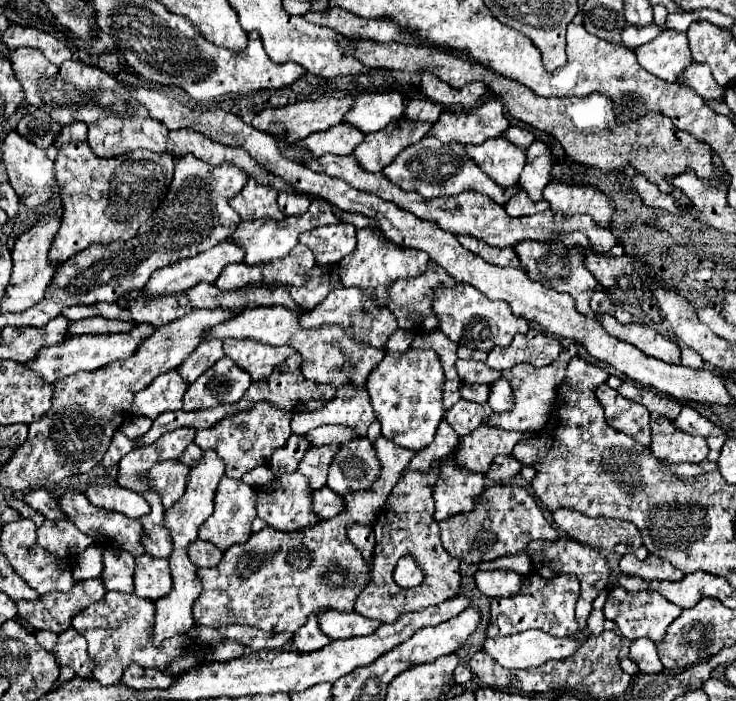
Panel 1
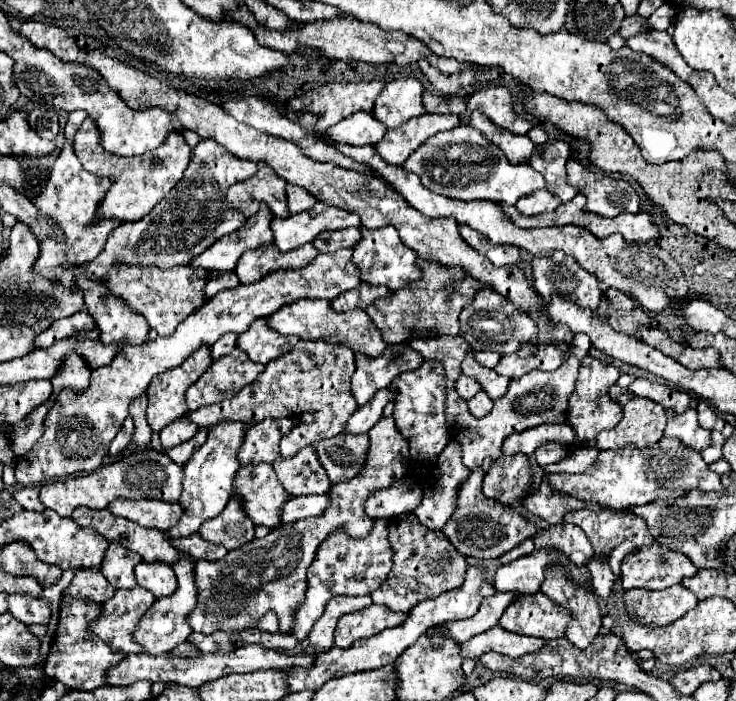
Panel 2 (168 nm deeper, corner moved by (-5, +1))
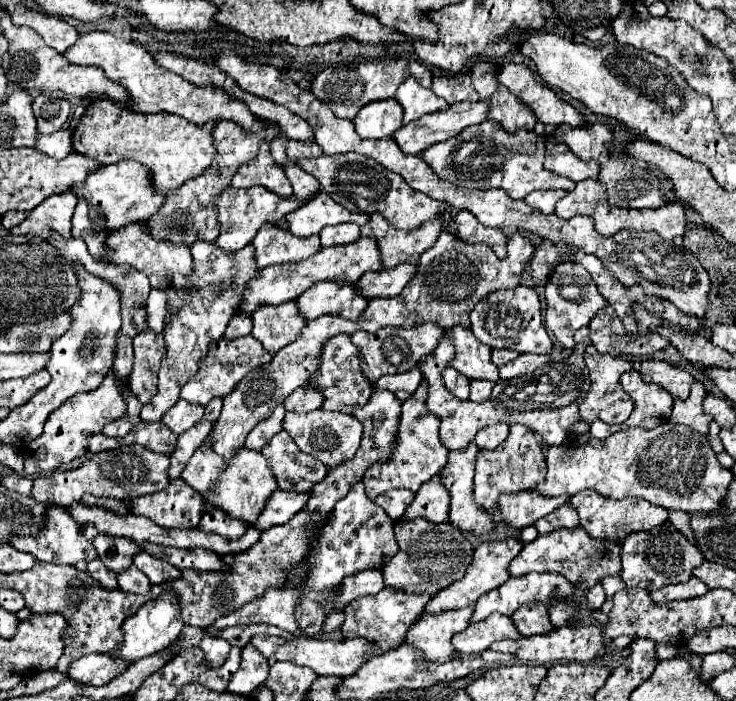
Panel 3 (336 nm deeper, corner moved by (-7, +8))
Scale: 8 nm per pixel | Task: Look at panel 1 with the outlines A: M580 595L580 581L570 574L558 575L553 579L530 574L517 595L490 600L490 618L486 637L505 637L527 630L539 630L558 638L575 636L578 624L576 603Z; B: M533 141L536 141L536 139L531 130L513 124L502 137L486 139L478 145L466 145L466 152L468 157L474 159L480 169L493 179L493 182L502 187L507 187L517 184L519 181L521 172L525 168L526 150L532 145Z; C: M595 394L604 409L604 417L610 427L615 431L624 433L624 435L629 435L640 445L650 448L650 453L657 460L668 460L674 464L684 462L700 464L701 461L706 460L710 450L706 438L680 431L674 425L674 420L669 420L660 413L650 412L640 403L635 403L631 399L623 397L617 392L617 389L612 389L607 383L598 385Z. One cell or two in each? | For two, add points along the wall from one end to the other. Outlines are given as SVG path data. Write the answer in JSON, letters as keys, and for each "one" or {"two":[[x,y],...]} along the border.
{"A":"one","B":{"two":[[502,137],[504,136],[511,142],[526,149]]},"C":{"two":[[650,412],[650,430],[650,447]]}}

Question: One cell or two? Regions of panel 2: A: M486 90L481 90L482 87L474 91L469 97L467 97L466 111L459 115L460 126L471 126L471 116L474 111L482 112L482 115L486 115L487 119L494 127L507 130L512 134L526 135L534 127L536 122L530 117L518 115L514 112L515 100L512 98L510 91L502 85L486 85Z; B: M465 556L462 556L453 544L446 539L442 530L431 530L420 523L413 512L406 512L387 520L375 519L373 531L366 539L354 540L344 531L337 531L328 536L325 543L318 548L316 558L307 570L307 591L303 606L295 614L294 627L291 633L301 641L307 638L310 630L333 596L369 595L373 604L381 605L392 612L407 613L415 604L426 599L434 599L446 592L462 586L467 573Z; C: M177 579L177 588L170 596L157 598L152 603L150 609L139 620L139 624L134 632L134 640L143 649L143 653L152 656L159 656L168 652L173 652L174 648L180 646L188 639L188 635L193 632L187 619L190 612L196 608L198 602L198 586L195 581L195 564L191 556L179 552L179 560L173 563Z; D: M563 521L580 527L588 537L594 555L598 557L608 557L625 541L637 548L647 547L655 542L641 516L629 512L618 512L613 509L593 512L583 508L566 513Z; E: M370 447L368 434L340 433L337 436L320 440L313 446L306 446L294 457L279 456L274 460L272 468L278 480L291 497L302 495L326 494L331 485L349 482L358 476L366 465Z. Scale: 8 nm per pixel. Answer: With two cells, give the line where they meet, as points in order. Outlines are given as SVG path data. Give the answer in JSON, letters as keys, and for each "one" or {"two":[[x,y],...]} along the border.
{"A":"one","B":{"two":[[387,520],[386,540],[391,551],[392,565],[385,580],[369,595]]},"C":"one","D":"one","E":{"two":[[313,446],[318,461],[331,484]]}}

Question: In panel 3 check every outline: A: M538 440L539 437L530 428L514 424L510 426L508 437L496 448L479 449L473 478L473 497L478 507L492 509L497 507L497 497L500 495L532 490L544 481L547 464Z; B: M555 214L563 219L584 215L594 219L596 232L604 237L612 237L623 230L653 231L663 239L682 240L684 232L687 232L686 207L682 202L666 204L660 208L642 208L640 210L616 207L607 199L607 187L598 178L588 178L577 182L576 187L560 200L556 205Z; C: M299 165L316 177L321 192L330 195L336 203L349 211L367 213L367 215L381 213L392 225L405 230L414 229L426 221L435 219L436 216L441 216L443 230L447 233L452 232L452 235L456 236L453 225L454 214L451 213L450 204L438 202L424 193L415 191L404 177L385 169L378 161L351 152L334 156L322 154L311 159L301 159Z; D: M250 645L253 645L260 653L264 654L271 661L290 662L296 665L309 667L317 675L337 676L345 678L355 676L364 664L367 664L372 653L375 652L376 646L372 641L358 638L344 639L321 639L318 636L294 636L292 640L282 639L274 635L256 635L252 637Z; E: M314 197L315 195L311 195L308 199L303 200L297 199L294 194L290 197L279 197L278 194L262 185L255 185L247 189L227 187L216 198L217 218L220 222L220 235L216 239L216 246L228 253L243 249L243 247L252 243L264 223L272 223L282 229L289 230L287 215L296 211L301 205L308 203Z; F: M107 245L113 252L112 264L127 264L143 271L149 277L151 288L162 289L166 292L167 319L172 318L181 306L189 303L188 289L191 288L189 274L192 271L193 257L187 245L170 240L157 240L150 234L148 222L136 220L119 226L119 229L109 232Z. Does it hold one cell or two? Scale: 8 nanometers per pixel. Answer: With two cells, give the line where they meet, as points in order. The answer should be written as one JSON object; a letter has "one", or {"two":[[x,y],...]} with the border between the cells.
{"A":"one","B":"one","C":"one","D":"one","E":"one","F":"one"}

